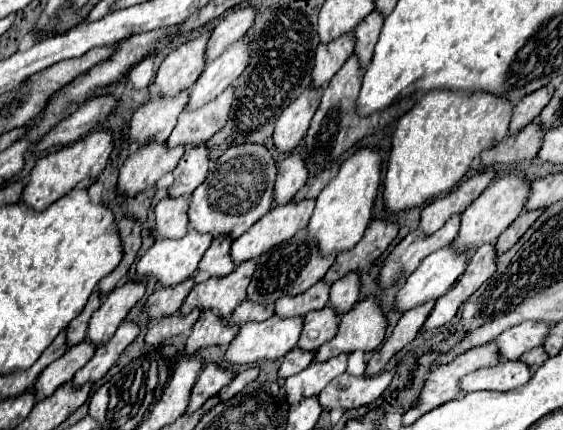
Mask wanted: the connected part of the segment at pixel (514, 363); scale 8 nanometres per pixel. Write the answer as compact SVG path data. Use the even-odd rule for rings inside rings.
M505 360L495 366L481 368L477 372L467 374L461 380L461 388L465 392L473 390L513 390L523 386L531 378L531 368L521 360Z

